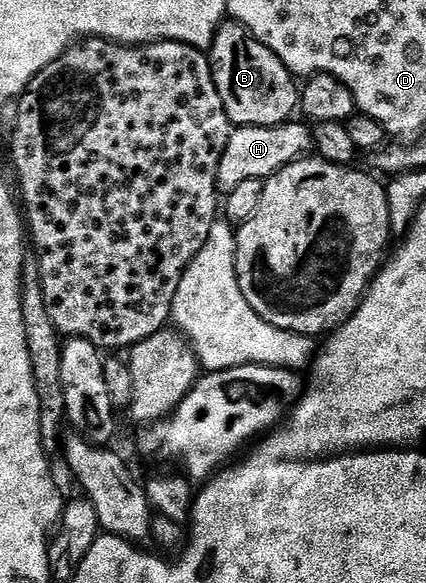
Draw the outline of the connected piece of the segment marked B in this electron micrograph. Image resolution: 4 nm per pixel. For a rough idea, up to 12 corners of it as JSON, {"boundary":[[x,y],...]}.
{"boundary":[[236,23],[216,27],[209,81],[230,126],[275,127],[298,82]]}

